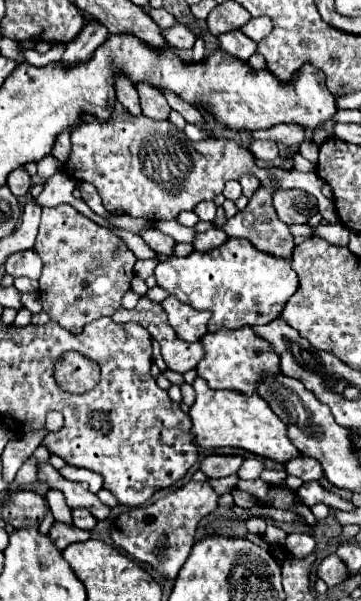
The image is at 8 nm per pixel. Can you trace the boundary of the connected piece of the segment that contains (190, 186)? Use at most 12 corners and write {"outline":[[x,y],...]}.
{"outline":[[131,117],[71,131],[73,179],[109,213],[177,219],[251,173],[315,195],[315,171],[257,167],[229,139],[193,143],[171,121]]}

